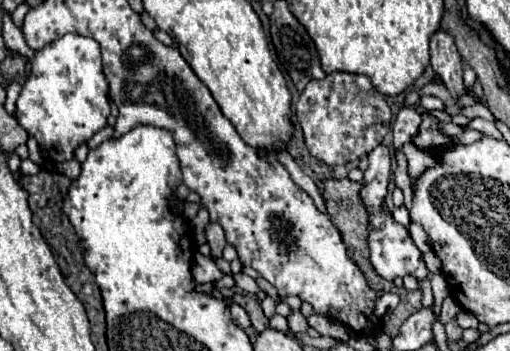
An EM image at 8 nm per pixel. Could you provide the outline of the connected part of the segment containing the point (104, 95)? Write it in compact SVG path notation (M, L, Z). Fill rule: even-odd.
M64 34L56 38L54 42L46 44L42 50L36 50L34 58L30 62L30 74L24 80L22 92L16 100L16 120L18 124L32 136L36 138L42 158L52 162L52 154L62 154L64 160L72 160L74 152L78 146L86 144L96 132L106 128L108 116L110 116L110 88L104 76L104 66L102 66L102 54L100 54L100 44L82 34Z

